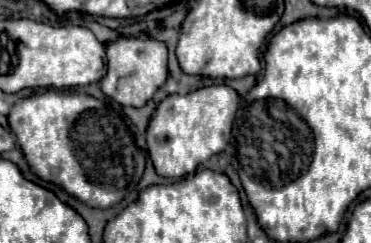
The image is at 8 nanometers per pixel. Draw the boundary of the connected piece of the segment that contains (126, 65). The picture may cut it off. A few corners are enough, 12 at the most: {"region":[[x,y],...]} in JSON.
{"region":[[150,37],[106,45],[106,97],[144,107],[164,85],[168,49]]}

